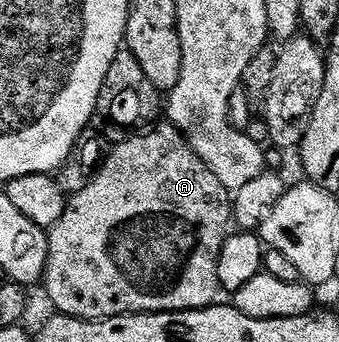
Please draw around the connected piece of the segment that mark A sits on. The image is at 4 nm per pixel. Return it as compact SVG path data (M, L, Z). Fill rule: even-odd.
M172 125L154 126L144 133L134 133L122 138L117 148L106 154L95 178L79 193L75 193L65 204L63 217L54 227L48 228L49 256L45 266L43 288L49 294L51 302L62 315L76 319L114 319L120 315L152 315L154 311L198 311L214 306L217 295L222 294L219 281L219 257L226 239L231 234L231 192L222 185L219 177L191 148L184 134Z

